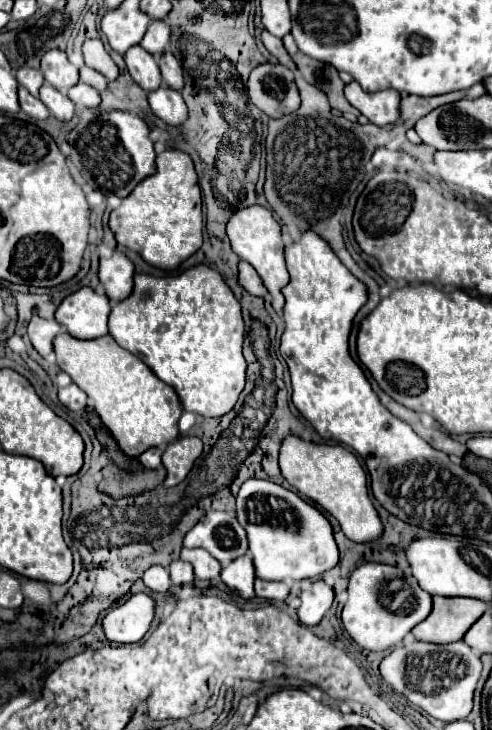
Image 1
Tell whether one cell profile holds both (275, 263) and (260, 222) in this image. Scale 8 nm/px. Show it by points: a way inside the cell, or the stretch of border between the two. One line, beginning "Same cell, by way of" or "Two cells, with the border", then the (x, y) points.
Same cell, by way of (265, 243)

